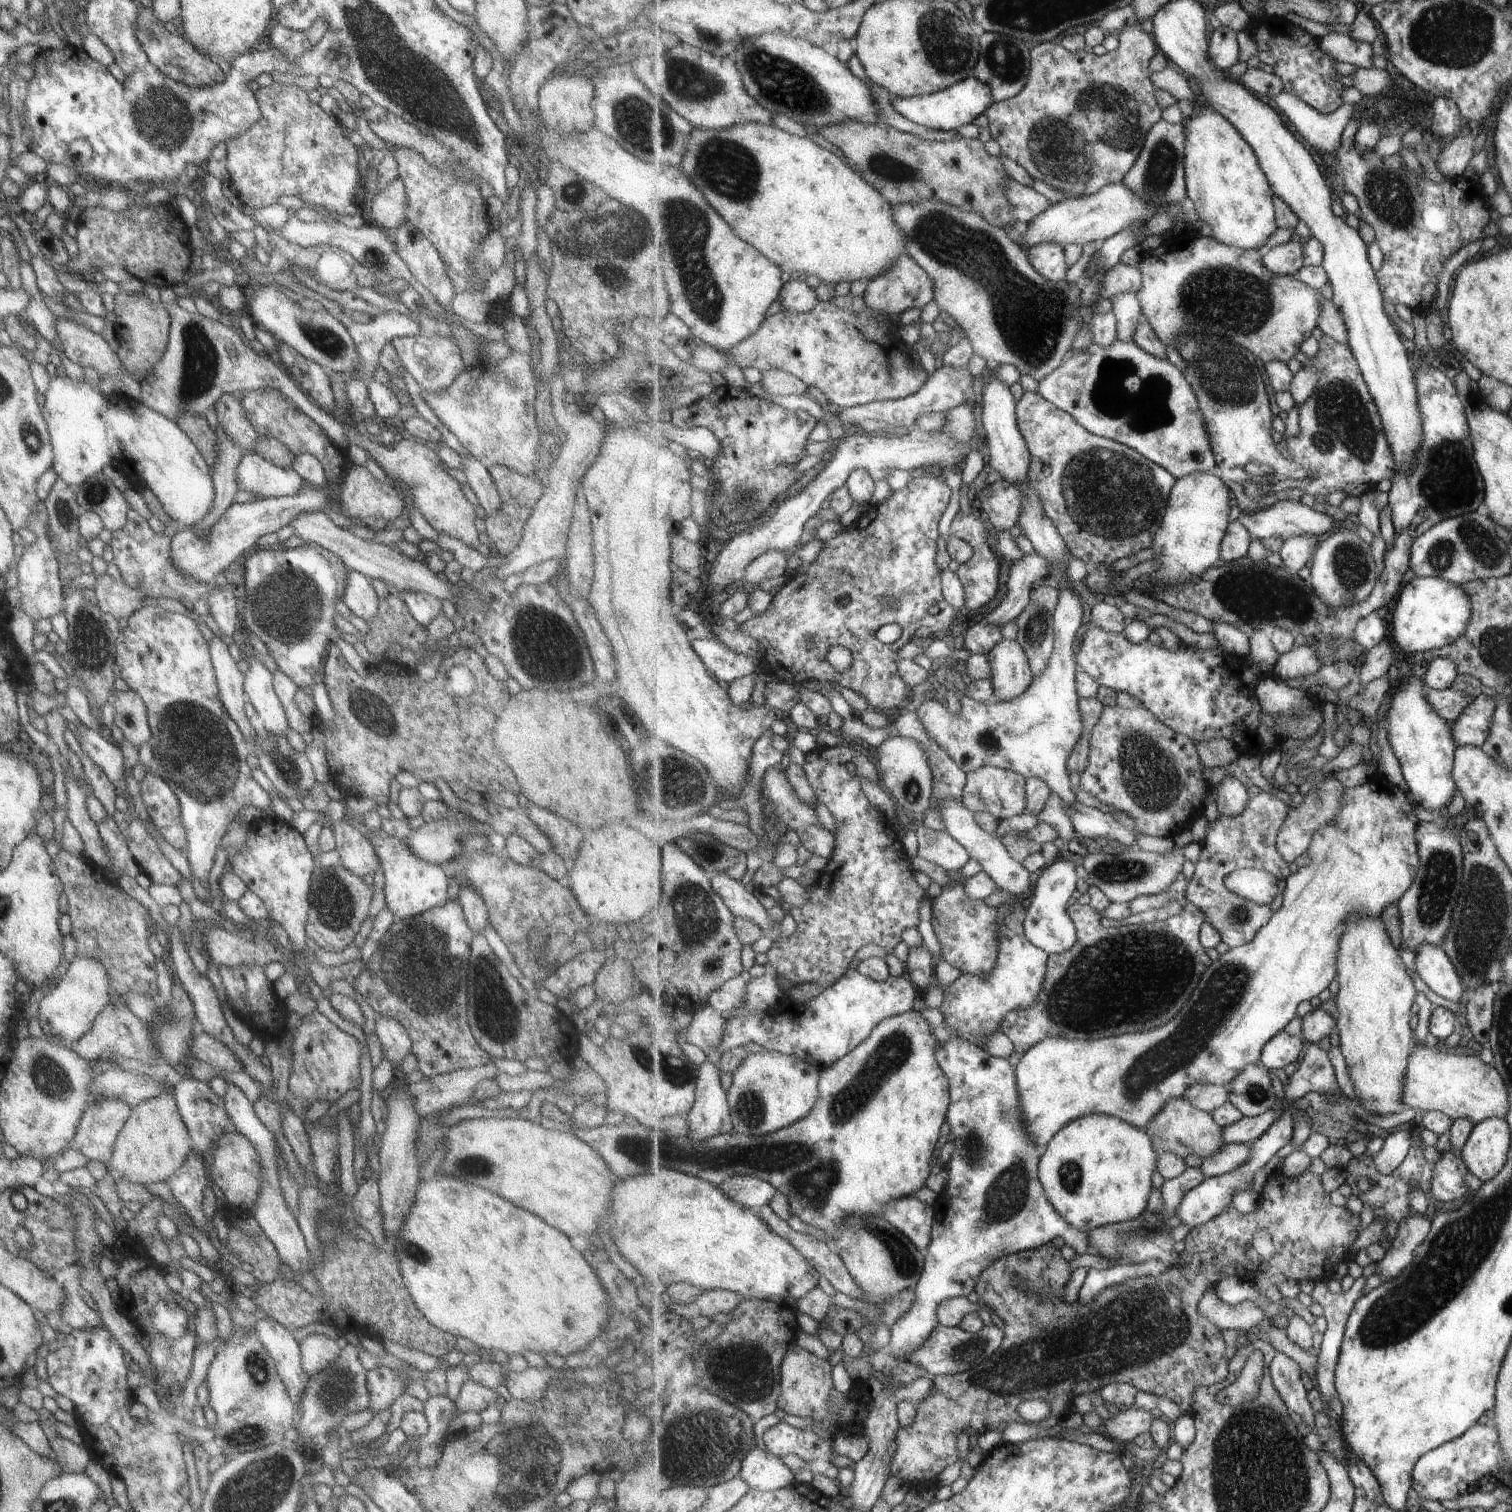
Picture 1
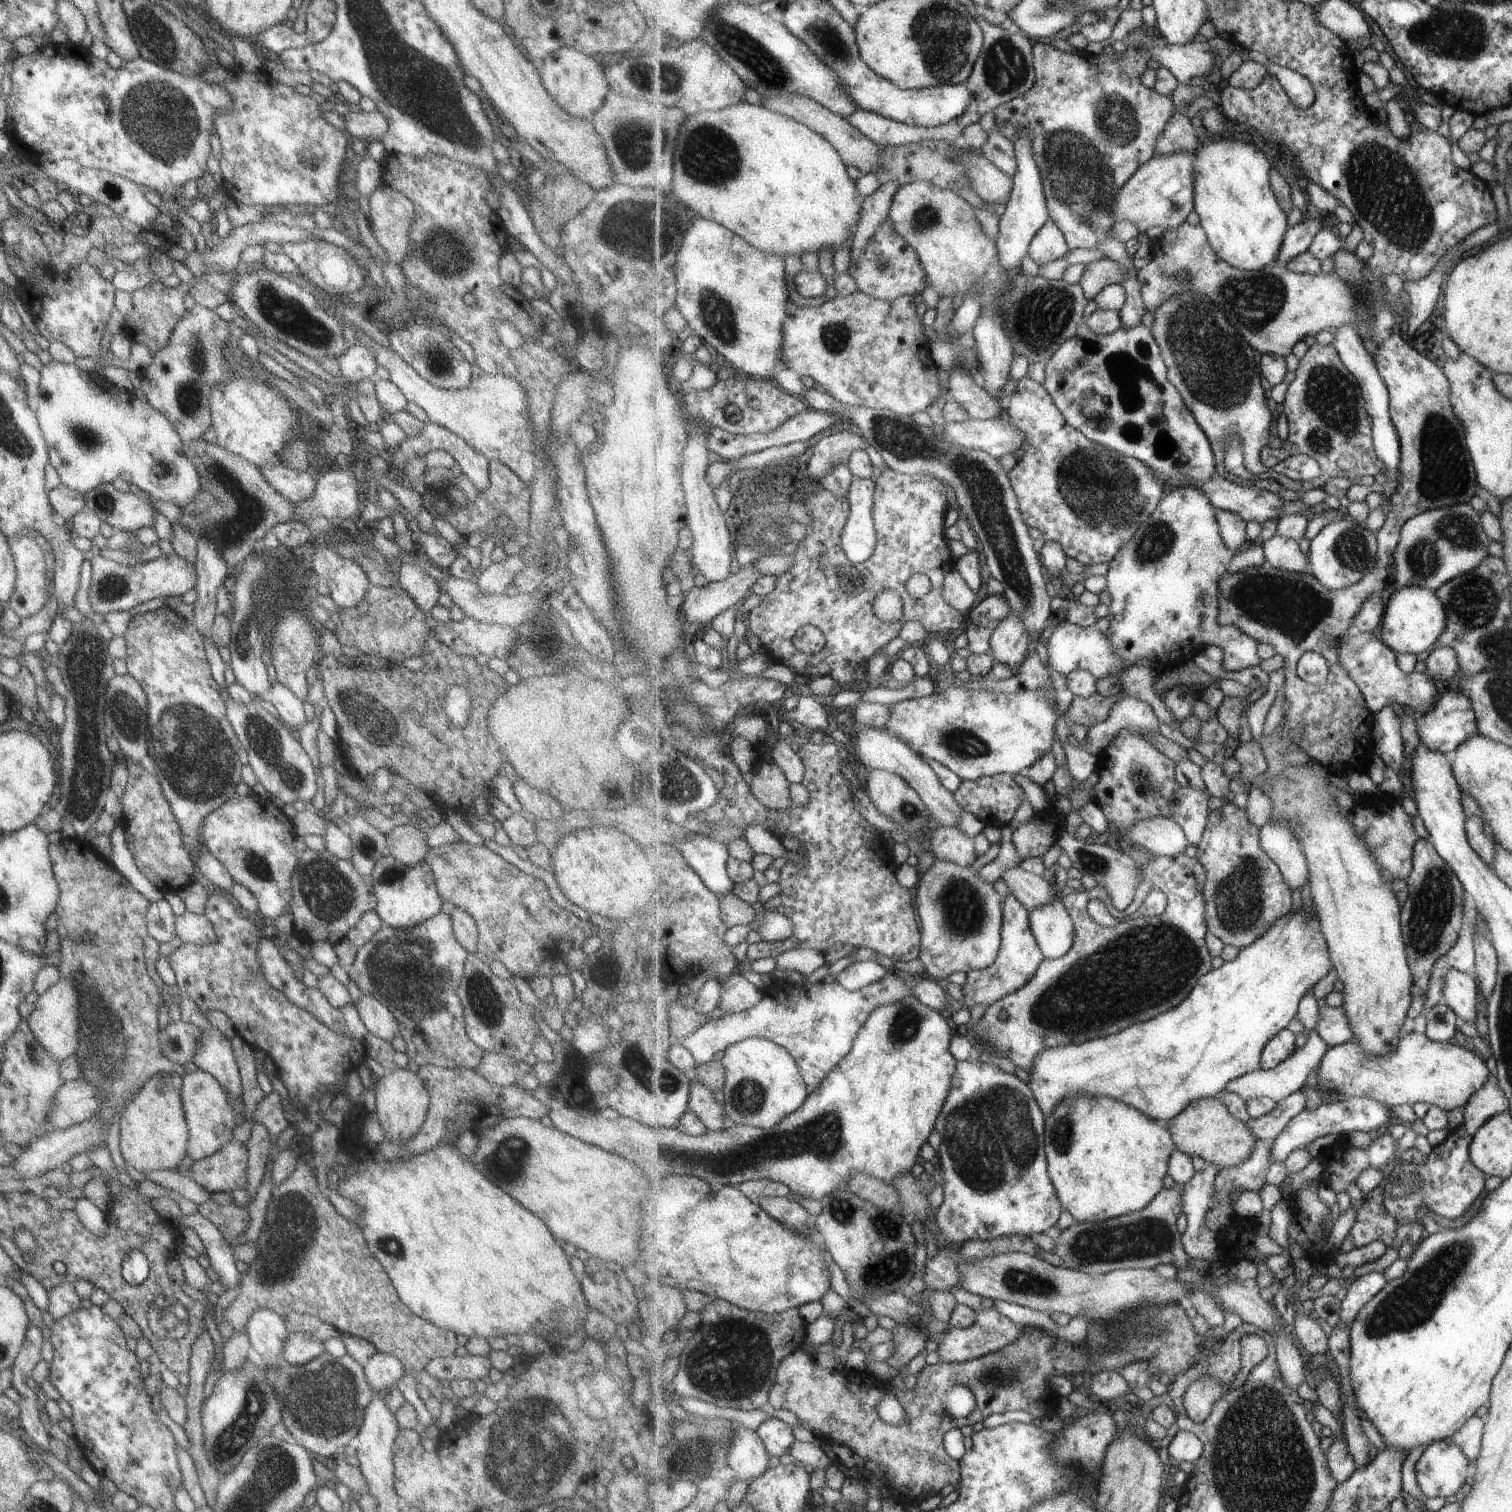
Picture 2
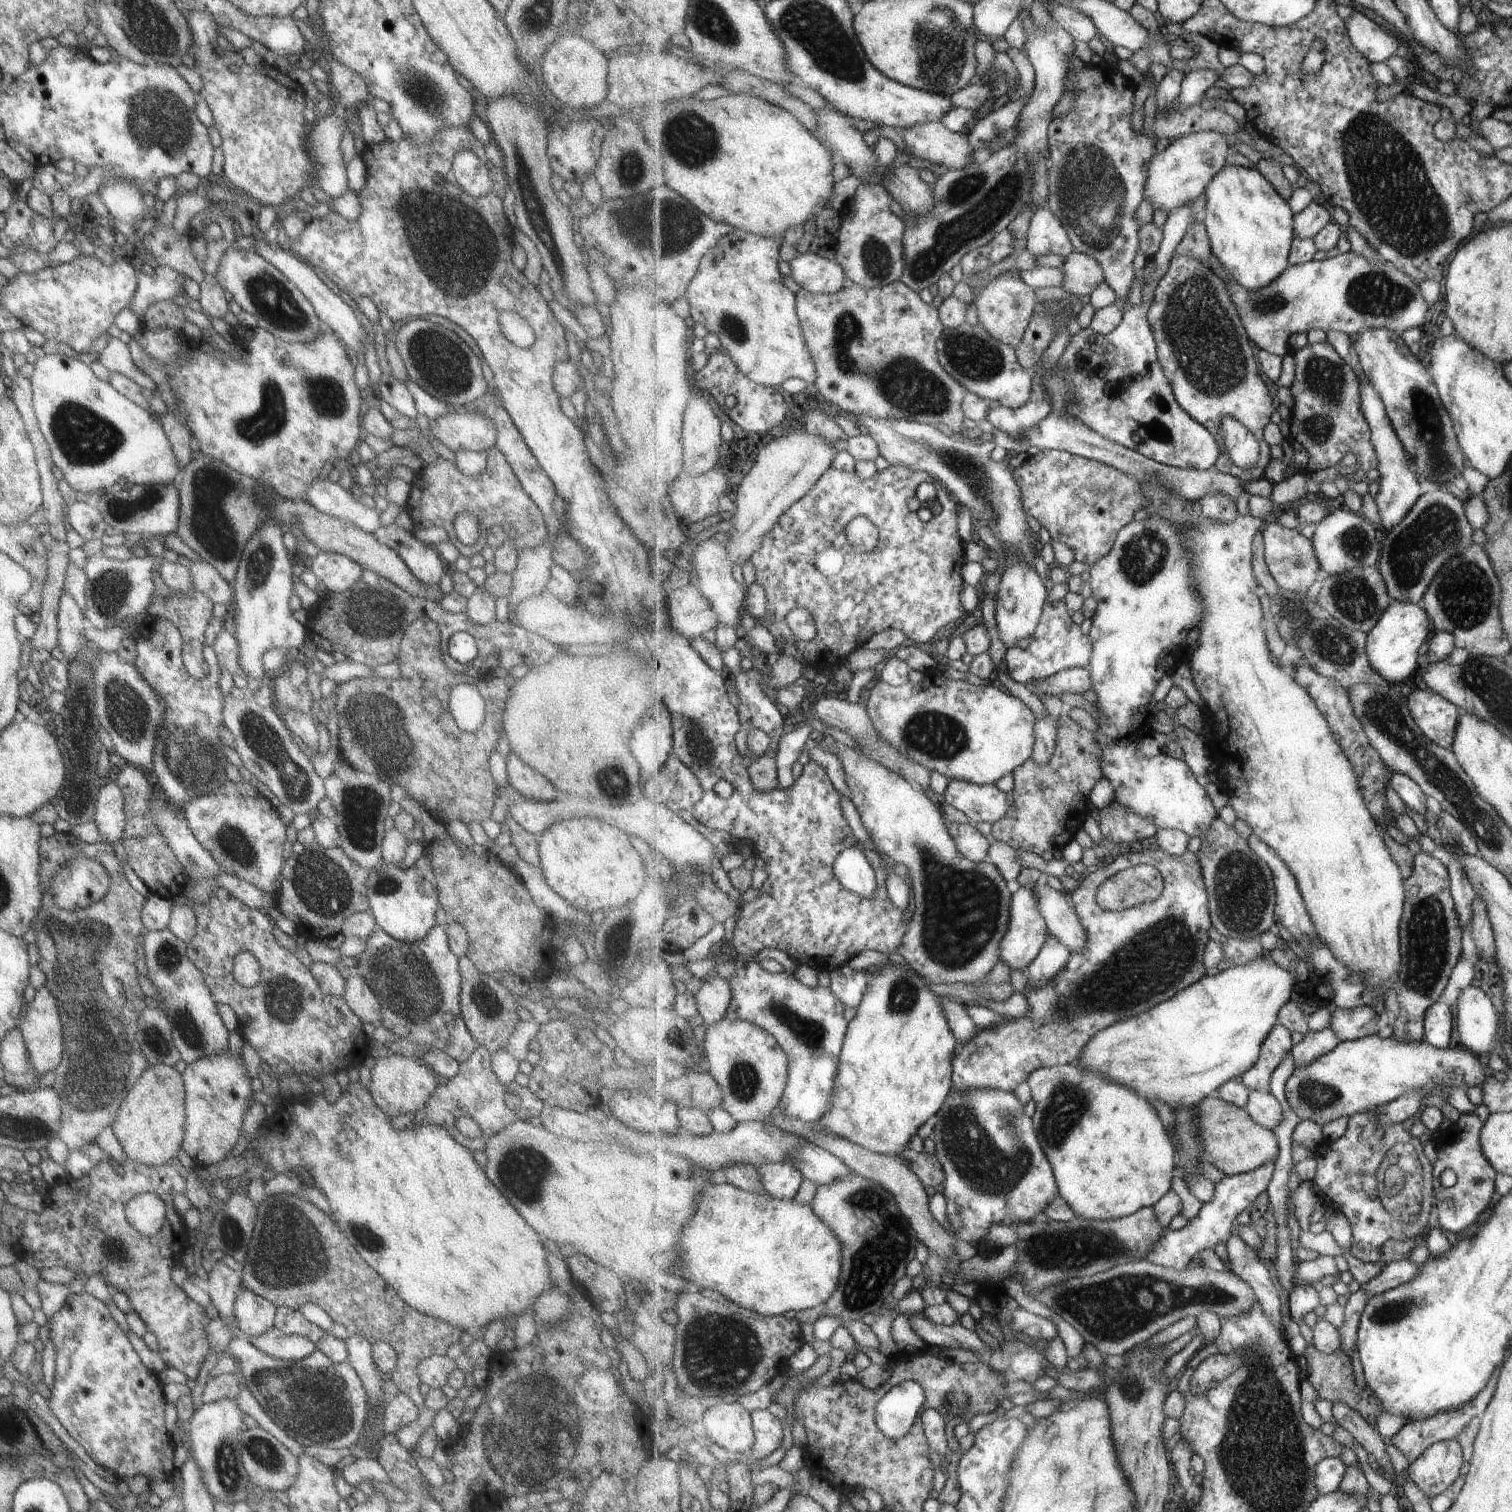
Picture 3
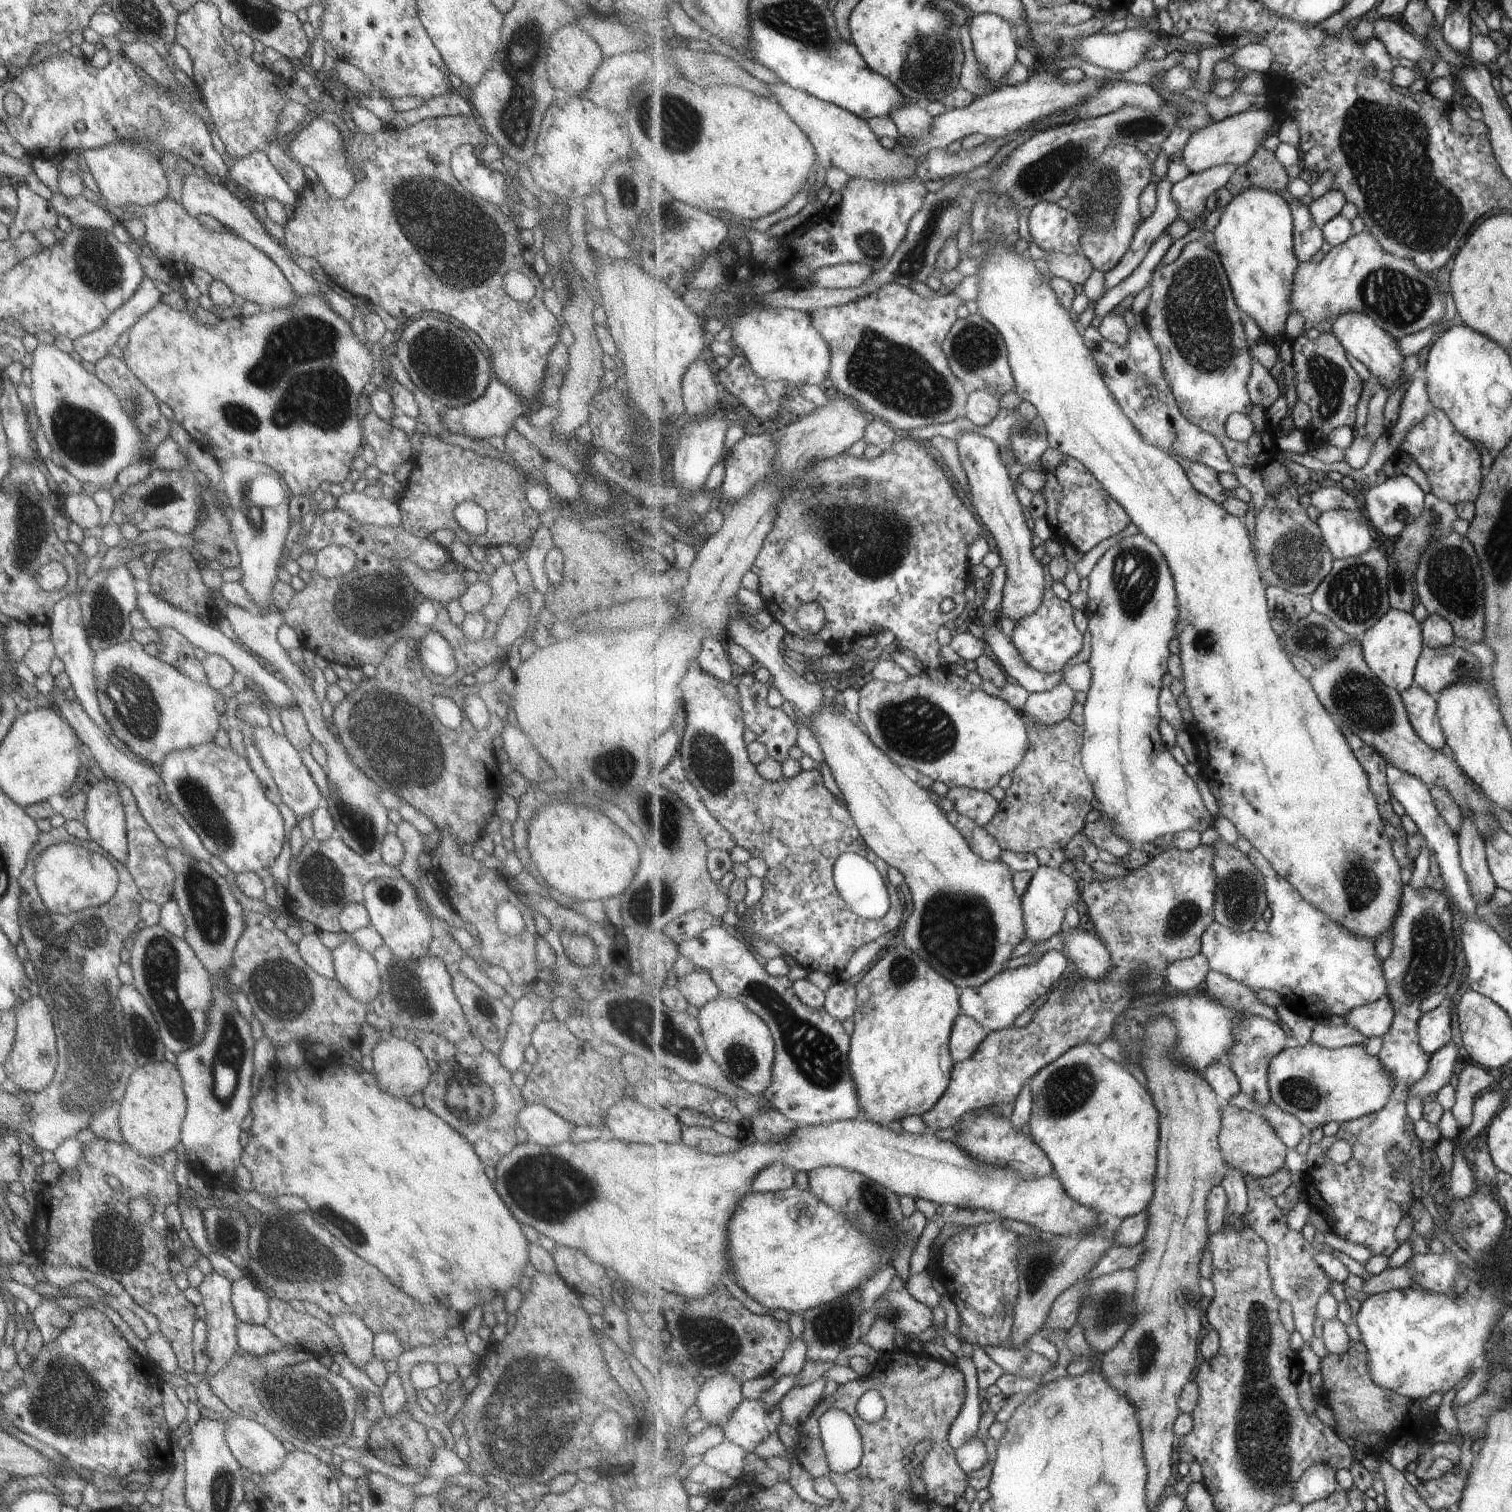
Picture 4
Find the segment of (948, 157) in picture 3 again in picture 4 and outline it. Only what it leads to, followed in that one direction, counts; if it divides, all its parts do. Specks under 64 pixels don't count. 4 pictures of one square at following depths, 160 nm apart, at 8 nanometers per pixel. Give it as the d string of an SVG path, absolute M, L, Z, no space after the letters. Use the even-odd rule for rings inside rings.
M909 103L901 108L897 108L895 112L889 114L889 117L894 121L899 135L907 139L913 136L923 136L931 130L931 122L933 117L929 114L927 107L919 103Z

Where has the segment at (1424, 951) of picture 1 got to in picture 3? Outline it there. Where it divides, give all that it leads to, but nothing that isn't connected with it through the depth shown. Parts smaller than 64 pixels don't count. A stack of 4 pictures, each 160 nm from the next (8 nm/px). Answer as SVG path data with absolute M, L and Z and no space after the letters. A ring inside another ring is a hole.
M1468 985L1457 997L1457 1030L1459 1045L1471 1049L1483 1060L1489 1052L1495 1053L1498 1040L1498 1024L1500 1023L1500 1010L1495 1008L1491 998L1477 986Z

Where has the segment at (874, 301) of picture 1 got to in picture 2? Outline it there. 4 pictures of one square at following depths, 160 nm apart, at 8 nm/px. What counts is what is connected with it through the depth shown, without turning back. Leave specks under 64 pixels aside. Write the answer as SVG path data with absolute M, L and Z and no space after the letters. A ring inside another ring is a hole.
M886 218L871 237L858 264L849 265L848 271L857 281L862 293L878 299L894 301L902 296L921 294L928 286L928 276L917 251L895 230L892 220Z

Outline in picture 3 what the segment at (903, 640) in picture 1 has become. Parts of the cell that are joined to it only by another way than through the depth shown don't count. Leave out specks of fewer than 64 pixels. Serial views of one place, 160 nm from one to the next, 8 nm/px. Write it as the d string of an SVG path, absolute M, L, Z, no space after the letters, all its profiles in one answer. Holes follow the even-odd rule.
M889 465L886 469L877 471L875 476L870 479L863 480L856 472L850 473L835 469L830 469L827 471L820 481L803 497L801 500L793 503L793 506L789 508L788 512L780 518L777 526L771 529L769 534L763 538L763 543L761 548L753 553L751 558L751 563L755 566L757 582L765 588L765 595L767 600L766 605L766 617L764 619L756 620L756 624L761 623L766 626L773 636L780 641L783 640L787 646L791 644L796 650L802 654L806 659L804 663L809 664L810 667L814 668L817 672L820 670L825 670L833 668L837 663L843 662L848 656L871 636L875 636L877 632L883 632L887 628L901 629L911 640L917 642L917 644L927 644L927 642L933 642L937 632L947 626L949 622L958 623L967 614L965 607L963 606L961 600L961 593L963 587L966 585L963 580L962 568L964 567L965 552L963 551L964 542L959 538L959 530L957 530L957 512L959 512L959 502L953 500L953 496L947 492L947 490L941 490L943 488L943 483L933 478L928 472L925 471L914 471L909 467L900 467L899 465ZM923 482L930 482L935 486L937 490L936 498L940 501L942 506L942 511L936 515L933 515L931 519L925 522L919 518L916 510L911 510L909 508L909 500L917 498L917 488L923 484ZM859 515L867 515L880 530L880 541L877 548L870 553L860 553L857 552L851 543L846 538L846 526ZM797 607L803 607L804 609L809 609L813 620L817 625L817 636L815 640L810 643L800 641L792 634L792 628L787 622L788 614Z

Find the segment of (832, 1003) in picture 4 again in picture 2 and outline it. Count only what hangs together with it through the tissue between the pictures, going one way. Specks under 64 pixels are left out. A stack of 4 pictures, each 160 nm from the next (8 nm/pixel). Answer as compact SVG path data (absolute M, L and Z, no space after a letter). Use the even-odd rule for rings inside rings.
M875 960L857 961L842 970L836 978L845 988L856 991L883 980L891 971Z

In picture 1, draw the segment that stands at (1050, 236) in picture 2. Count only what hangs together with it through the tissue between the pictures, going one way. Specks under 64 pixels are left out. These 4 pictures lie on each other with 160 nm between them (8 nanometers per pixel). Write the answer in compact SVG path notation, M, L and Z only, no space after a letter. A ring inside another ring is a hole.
M1041 243L1029 250L1032 265L1048 279L1065 281L1069 263L1064 247L1057 243Z

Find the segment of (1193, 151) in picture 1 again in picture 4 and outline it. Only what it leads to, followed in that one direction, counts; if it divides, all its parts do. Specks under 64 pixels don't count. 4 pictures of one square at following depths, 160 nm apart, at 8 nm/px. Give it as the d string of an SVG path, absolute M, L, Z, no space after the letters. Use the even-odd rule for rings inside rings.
M1252 186L1237 194L1222 208L1222 215L1212 230L1216 250L1221 254L1225 272L1228 274L1236 301L1241 311L1250 316L1261 328L1264 339L1285 338L1285 322L1292 312L1294 282L1300 260L1296 257L1295 223L1292 207L1279 194L1270 189Z

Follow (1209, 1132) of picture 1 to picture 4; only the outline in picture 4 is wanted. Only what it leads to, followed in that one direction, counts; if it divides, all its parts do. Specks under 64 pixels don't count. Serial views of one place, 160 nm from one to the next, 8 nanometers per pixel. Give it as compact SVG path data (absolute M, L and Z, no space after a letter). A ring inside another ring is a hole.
M1223 1103L1222 1118L1223 1129L1220 1133L1221 1151L1224 1152L1226 1162L1239 1168L1244 1174L1251 1174L1256 1178L1267 1178L1277 1174L1279 1170L1285 1170L1287 1162L1287 1144L1277 1134L1275 1128L1269 1124L1269 1120L1247 1110L1242 1110Z

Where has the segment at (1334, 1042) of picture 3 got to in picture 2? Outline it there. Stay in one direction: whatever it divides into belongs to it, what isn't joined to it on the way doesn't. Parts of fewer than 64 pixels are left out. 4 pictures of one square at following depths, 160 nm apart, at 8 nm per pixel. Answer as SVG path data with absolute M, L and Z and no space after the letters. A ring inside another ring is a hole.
M1316 1030L1309 1031L1306 1035L1307 1042L1305 1046L1293 1053L1291 1058L1284 1060L1283 1063L1275 1068L1269 1070L1261 1069L1232 1080L1220 1093L1216 1094L1216 1098L1222 1101L1224 1095L1233 1093L1238 1094L1245 1100L1257 1097L1271 1097L1279 1102L1279 1100L1283 1100L1289 1095L1300 1091L1305 1086L1309 1074L1321 1064L1325 1053L1330 1049L1324 1038L1321 1038L1321 1035Z

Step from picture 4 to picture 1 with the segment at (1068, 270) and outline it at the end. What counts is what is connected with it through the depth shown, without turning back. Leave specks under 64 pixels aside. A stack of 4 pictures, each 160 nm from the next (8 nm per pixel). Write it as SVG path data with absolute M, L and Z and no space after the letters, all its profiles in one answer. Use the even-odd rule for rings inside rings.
M1118 263L1107 271L1102 282L1102 297L1113 300L1123 293L1137 295L1144 278L1141 269Z

